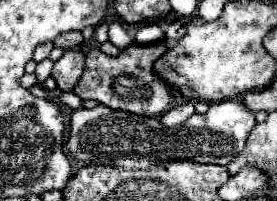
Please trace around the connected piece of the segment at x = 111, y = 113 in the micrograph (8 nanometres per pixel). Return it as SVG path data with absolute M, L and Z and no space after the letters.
M235 100L211 104L205 114L201 114L201 116L195 114L185 124L175 126L175 128L161 124L161 120L153 118L153 116L133 116L131 112L111 110L107 106L95 106L91 110L79 108L79 110L71 112L69 140L65 144L65 150L81 166L85 166L85 164L113 164L113 166L125 168L125 170L143 170L143 168L149 168L155 164L165 164L169 160L193 160L193 162L201 162L201 164L225 166L243 150L245 140L247 140L249 132L253 130L253 126L255 126L253 114L241 102L235 102Z

